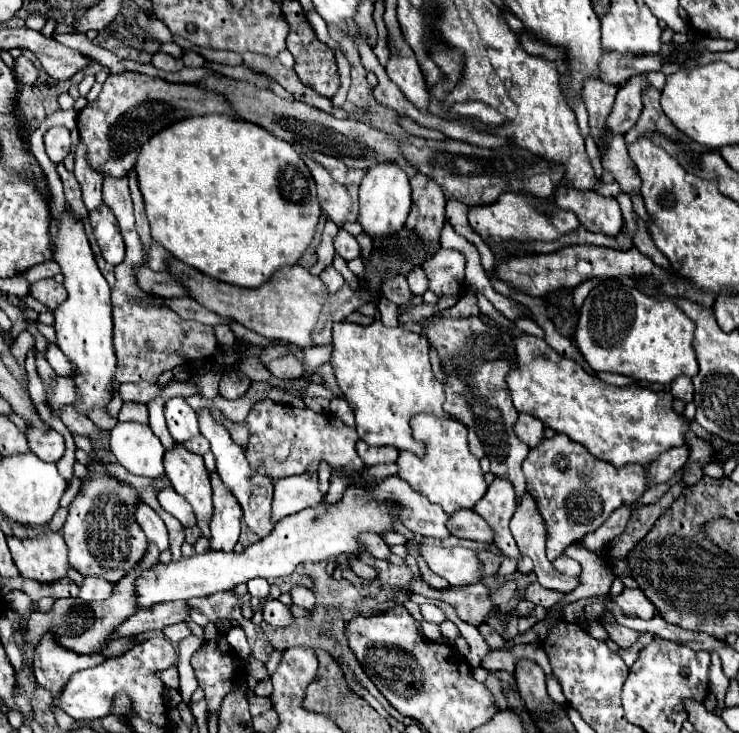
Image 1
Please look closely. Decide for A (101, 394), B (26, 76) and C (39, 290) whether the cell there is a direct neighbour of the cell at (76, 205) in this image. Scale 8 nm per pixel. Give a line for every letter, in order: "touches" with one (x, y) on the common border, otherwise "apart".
A: touches (73, 213)
B: apart
C: apart

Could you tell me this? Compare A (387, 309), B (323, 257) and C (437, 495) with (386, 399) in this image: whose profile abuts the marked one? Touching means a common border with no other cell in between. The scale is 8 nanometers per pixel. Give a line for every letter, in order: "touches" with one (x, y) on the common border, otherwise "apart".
A: touches (388, 327)
B: apart
C: touches (412, 434)

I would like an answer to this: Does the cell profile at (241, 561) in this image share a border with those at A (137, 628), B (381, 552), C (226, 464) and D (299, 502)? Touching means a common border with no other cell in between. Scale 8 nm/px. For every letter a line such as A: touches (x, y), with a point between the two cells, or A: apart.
A: touches (162, 601)
B: touches (360, 539)
C: touches (270, 531)
D: touches (297, 512)

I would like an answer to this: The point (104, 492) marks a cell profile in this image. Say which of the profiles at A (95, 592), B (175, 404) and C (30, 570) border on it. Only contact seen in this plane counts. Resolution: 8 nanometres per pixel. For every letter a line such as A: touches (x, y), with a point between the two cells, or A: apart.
A: touches (100, 577)
B: apart
C: touches (66, 547)

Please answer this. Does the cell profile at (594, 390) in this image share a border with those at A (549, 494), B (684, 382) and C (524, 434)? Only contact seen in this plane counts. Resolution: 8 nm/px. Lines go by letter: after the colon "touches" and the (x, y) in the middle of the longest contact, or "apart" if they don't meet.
A: touches (594, 455)
B: touches (670, 393)
C: touches (534, 417)

